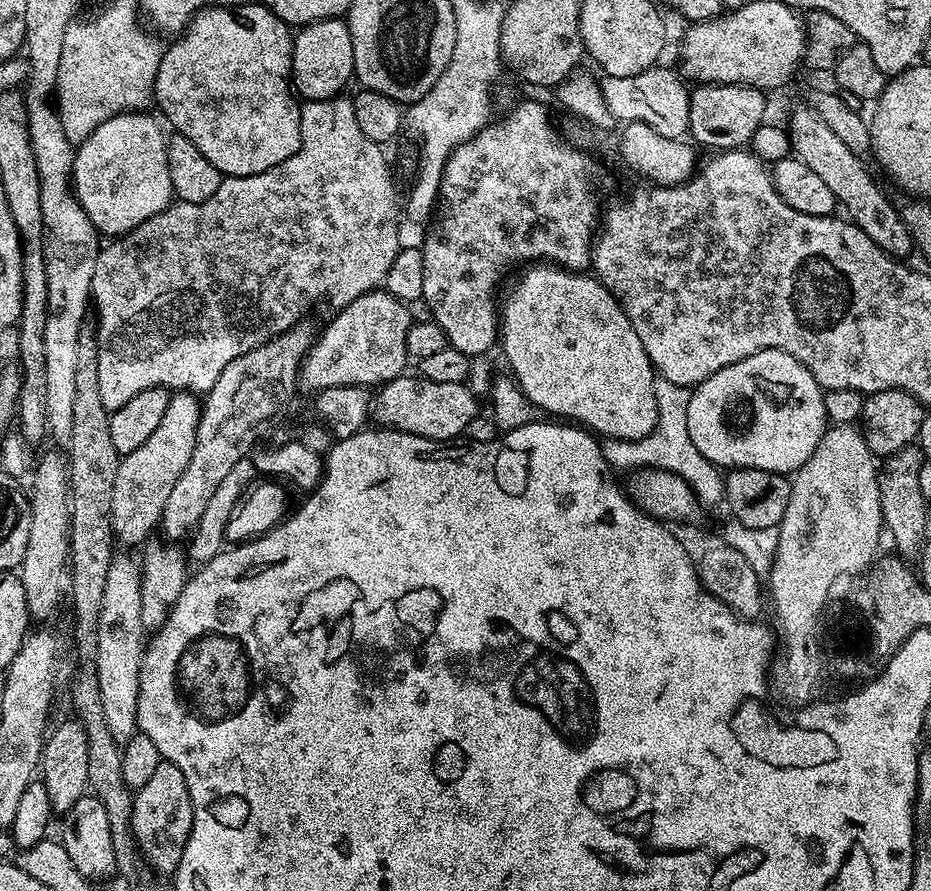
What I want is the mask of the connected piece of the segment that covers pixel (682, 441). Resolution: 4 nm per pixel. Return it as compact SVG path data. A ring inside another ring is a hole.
M663 378L656 381L656 409L658 422L656 428L646 438L641 440L609 440L603 441L604 459L613 469L632 468L657 468L678 474L692 488L701 505L716 504L725 499L725 477L721 469L710 463L690 442L690 430L686 426L686 410L690 406L691 391L674 382Z

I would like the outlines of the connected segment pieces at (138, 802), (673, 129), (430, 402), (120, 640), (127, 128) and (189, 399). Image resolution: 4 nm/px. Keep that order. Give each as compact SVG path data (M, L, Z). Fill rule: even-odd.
M161 759L158 770L150 777L146 786L135 789L132 797L132 833L141 857L146 861L153 873L175 873L188 835L192 833L192 799L186 786L186 778L182 778L182 770L169 760Z
M663 66L647 68L642 70L642 74L634 74L626 78L604 76L600 80L602 98L606 100L607 109L610 110L610 114L614 114L614 118L618 122L627 122L629 124L642 122L646 126L658 130L658 134L662 134L662 138L682 140L688 136L688 97L690 92L687 87L684 89L685 81L679 75L677 76L670 69L663 68Z
M405 374L394 378L389 384L379 385L377 392L380 393L377 396L375 393L370 404L370 416L379 427L409 432L427 440L455 441L465 435L463 432L467 428L469 431L478 416L478 396L467 383L430 382L416 374Z
M113 555L106 572L106 584L102 593L101 613L98 615L98 652L96 654L96 677L102 698L102 714L106 714L106 726L117 744L123 746L137 735L136 710L140 701L140 659L146 647L146 630L142 626L142 594L140 593L141 565L128 556Z
M133 110L119 112L114 118L106 118L106 122L102 122L94 134L79 141L75 149L72 187L77 202L83 206L97 232L105 237L108 235L108 238L119 238L125 232L134 231L142 222L154 218L154 214L166 210L174 200L166 132L160 129L159 119L156 121L146 113L144 110Z
M173 391L168 398L166 414L162 414L162 422L158 422L154 434L150 434L138 450L123 453L114 477L110 507L112 535L119 543L121 540L124 544L140 546L157 531L166 510L166 498L170 498L174 482L182 478L182 470L186 470L186 462L190 462L190 454L194 454L201 407L201 401L193 393Z

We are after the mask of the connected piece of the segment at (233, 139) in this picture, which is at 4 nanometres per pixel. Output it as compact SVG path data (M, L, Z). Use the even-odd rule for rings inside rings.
M263 2L256 4L237 3L235 8L203 8L202 11L193 16L187 28L171 41L172 44L163 49L158 74L156 75L156 91L154 93L154 104L164 111L163 119L173 124L179 135L190 138L202 154L212 165L224 176L249 176L250 174L262 174L282 162L298 151L300 148L300 104L295 91L290 90L292 78L292 38L294 32L284 21L279 20Z

